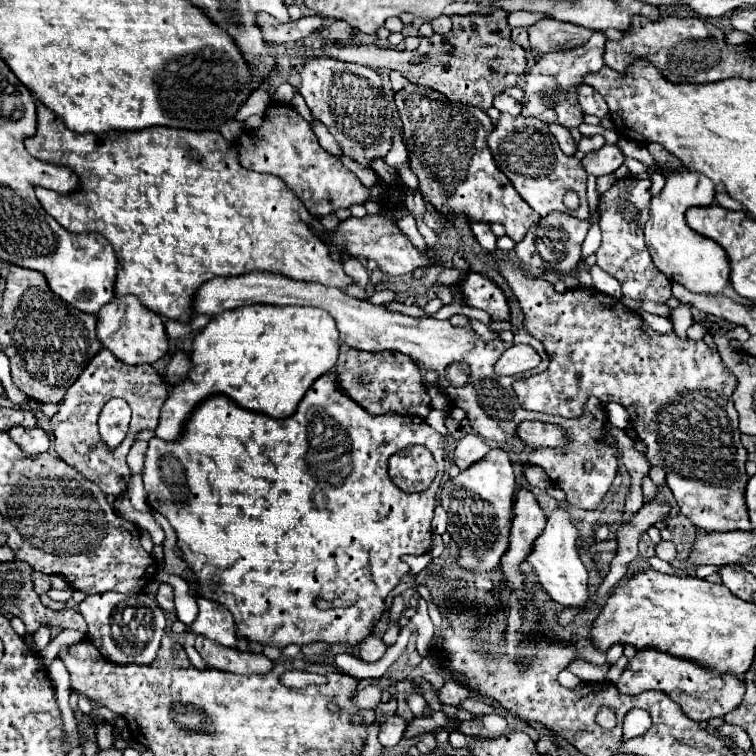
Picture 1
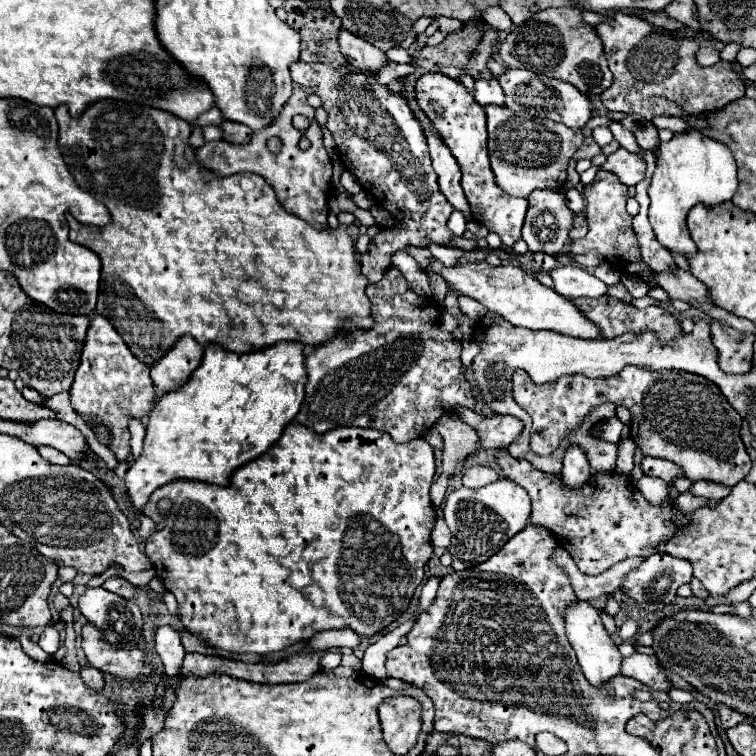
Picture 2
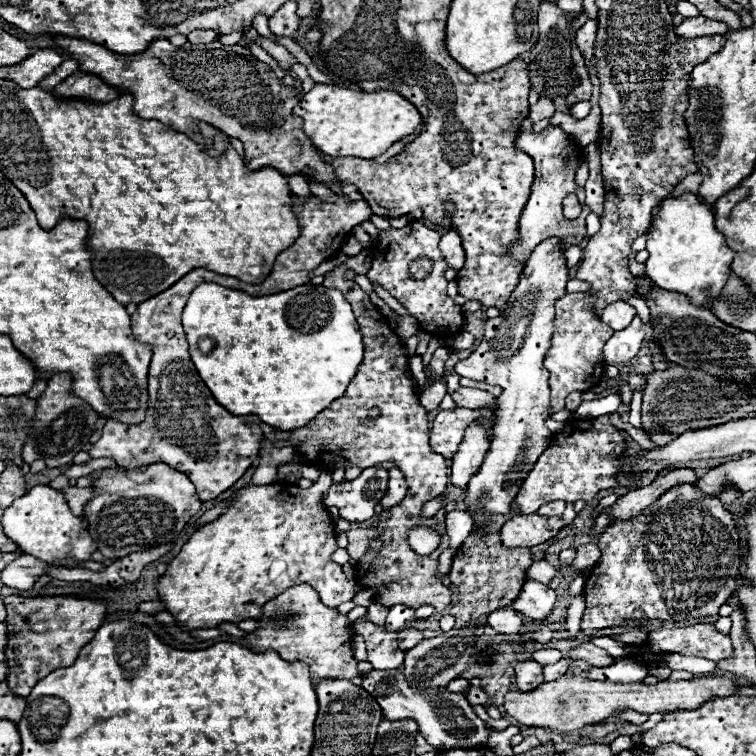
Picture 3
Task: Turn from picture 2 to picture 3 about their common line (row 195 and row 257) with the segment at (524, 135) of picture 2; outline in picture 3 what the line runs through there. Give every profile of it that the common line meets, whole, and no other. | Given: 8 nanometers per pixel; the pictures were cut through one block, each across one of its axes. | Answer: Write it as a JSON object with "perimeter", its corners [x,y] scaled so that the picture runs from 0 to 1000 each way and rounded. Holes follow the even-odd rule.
{"perimeter":[[[725,167],[717,175],[688,175],[683,183],[683,190],[685,190],[685,196],[690,196],[690,201],[704,206],[709,228],[706,228],[701,262],[698,262],[688,288],[685,288],[685,312],[688,315],[675,323],[672,339],[677,344],[685,344],[685,347],[698,347],[709,323],[714,323],[730,312],[741,315],[743,328],[751,323],[767,323],[772,317],[772,310],[775,310],[772,288],[778,286],[780,275],[772,270],[772,249],[759,243],[759,228],[762,225],[751,225],[751,222],[765,222],[765,217],[770,214],[770,196],[762,193],[757,188],[757,183],[743,169],[735,169],[735,167]],[[754,254],[759,254],[770,270],[770,283],[762,291],[749,291],[743,283],[743,262]]]}

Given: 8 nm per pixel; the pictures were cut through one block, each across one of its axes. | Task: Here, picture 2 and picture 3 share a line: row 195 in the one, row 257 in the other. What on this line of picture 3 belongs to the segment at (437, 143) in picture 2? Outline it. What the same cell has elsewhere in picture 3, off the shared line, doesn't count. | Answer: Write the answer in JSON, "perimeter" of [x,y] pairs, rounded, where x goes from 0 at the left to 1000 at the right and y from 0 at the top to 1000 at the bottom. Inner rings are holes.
{"perimeter":[[[601,304],[590,307],[582,315],[582,331],[595,354],[608,357],[614,352],[614,328],[611,328],[611,317],[608,317],[606,307],[601,307]]]}

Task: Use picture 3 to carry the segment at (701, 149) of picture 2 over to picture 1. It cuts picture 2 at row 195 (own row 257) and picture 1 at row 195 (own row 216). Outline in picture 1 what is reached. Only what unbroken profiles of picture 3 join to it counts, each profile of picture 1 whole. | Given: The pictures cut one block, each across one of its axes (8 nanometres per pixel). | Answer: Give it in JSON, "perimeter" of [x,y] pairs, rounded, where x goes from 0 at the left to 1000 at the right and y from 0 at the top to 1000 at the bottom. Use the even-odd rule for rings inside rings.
{"perimeter":[[[817,185],[817,193],[823,198],[825,206],[847,212],[852,220],[868,220],[870,228],[878,230],[881,243],[876,249],[876,254],[870,259],[865,259],[865,265],[860,265],[860,288],[854,294],[852,310],[854,310],[854,325],[857,333],[865,344],[865,349],[889,370],[897,373],[907,381],[913,381],[915,386],[923,389],[955,389],[955,384],[960,378],[966,378],[966,352],[960,339],[952,333],[952,325],[937,315],[923,310],[905,294],[905,283],[910,275],[915,272],[939,272],[944,270],[944,243],[926,228],[910,225],[907,220],[902,220],[897,228],[894,225],[884,225],[884,222],[873,222],[865,209],[860,206],[860,201],[854,198],[854,193],[847,193],[836,185]]]}

